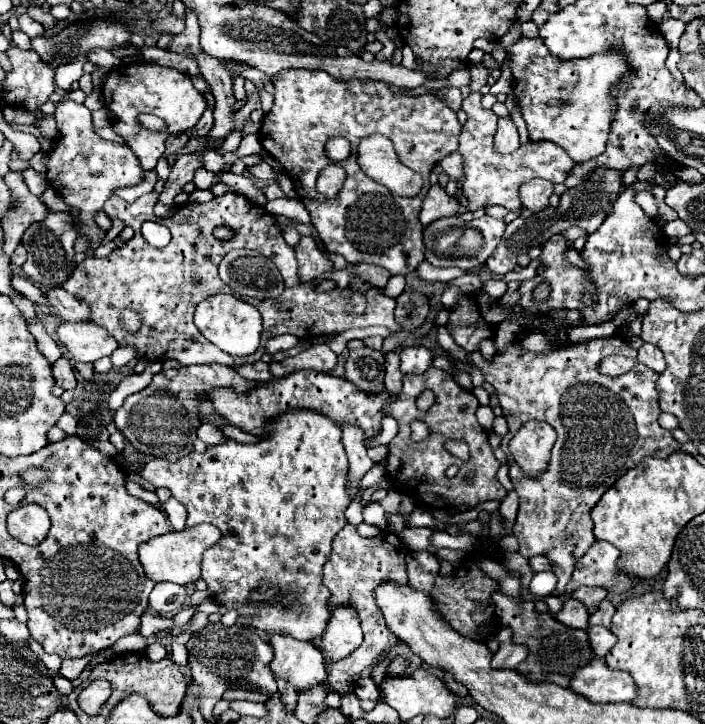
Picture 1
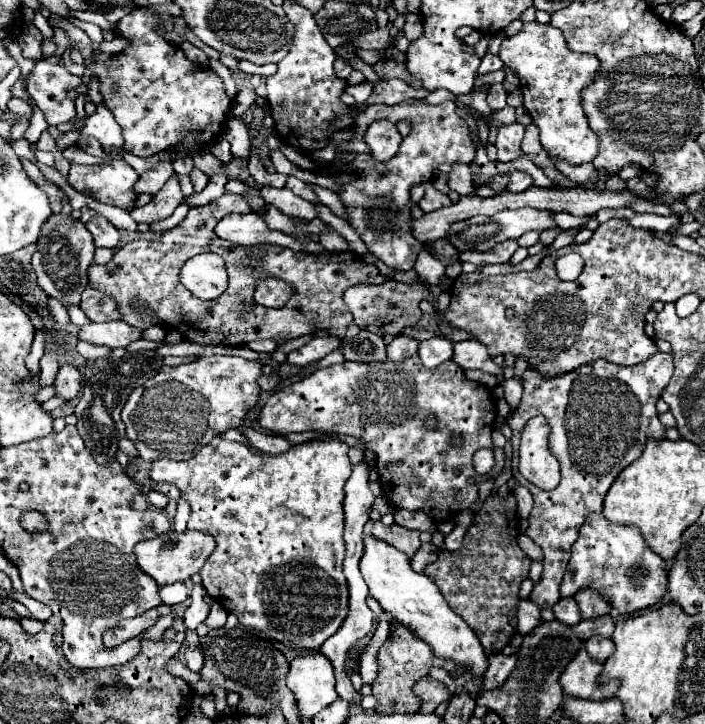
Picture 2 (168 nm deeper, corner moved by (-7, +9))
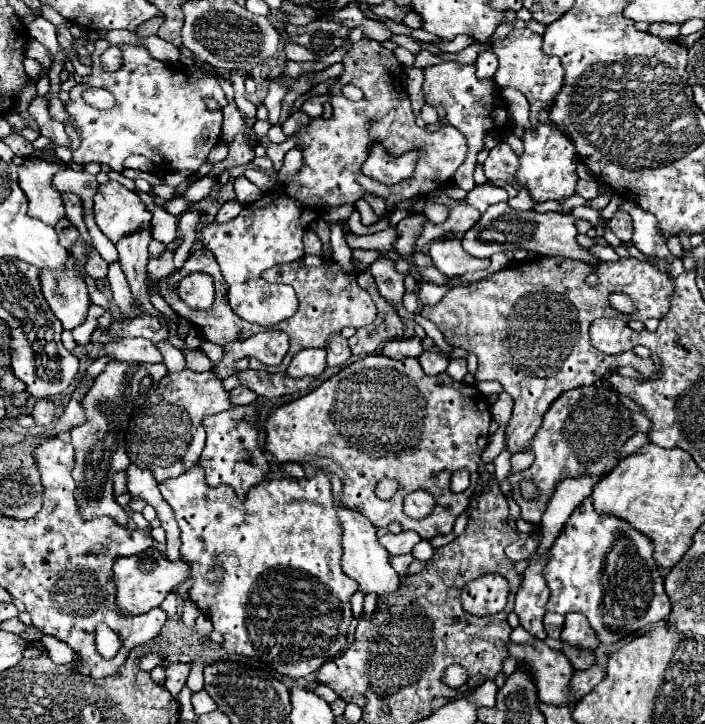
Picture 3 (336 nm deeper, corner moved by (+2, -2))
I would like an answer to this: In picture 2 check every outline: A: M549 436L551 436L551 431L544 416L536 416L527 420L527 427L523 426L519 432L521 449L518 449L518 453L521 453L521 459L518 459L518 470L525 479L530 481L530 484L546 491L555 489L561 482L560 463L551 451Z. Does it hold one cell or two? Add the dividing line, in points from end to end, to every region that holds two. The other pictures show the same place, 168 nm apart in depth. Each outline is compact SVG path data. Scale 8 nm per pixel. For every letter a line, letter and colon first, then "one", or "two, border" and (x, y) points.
A: one

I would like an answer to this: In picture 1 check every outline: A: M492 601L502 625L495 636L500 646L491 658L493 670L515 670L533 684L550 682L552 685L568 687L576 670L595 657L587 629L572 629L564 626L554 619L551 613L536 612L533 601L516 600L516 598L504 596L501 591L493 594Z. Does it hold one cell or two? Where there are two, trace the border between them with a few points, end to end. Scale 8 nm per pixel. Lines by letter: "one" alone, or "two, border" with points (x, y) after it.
A: two, border (502, 626), (511, 631), (511, 639), (516, 644), (522, 644), (527, 650), (515, 669)

